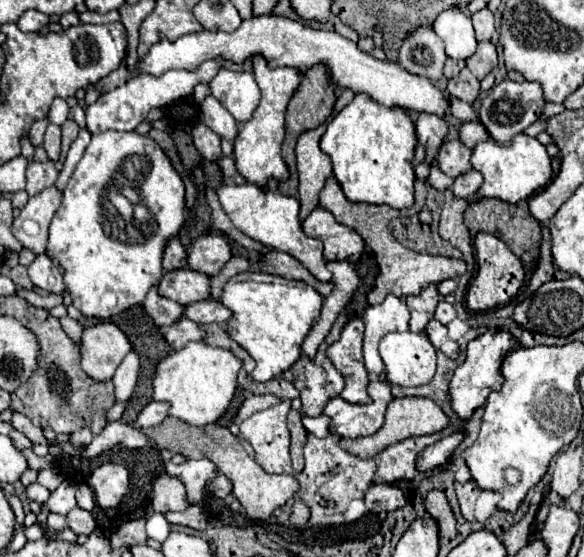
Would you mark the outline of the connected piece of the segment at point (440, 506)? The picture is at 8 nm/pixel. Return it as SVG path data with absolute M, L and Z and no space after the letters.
M430 490L424 504L426 504L426 510L430 512L430 516L436 518L436 522L440 526L440 536L452 540L458 532L456 532L456 518L448 504L446 494L442 490Z

